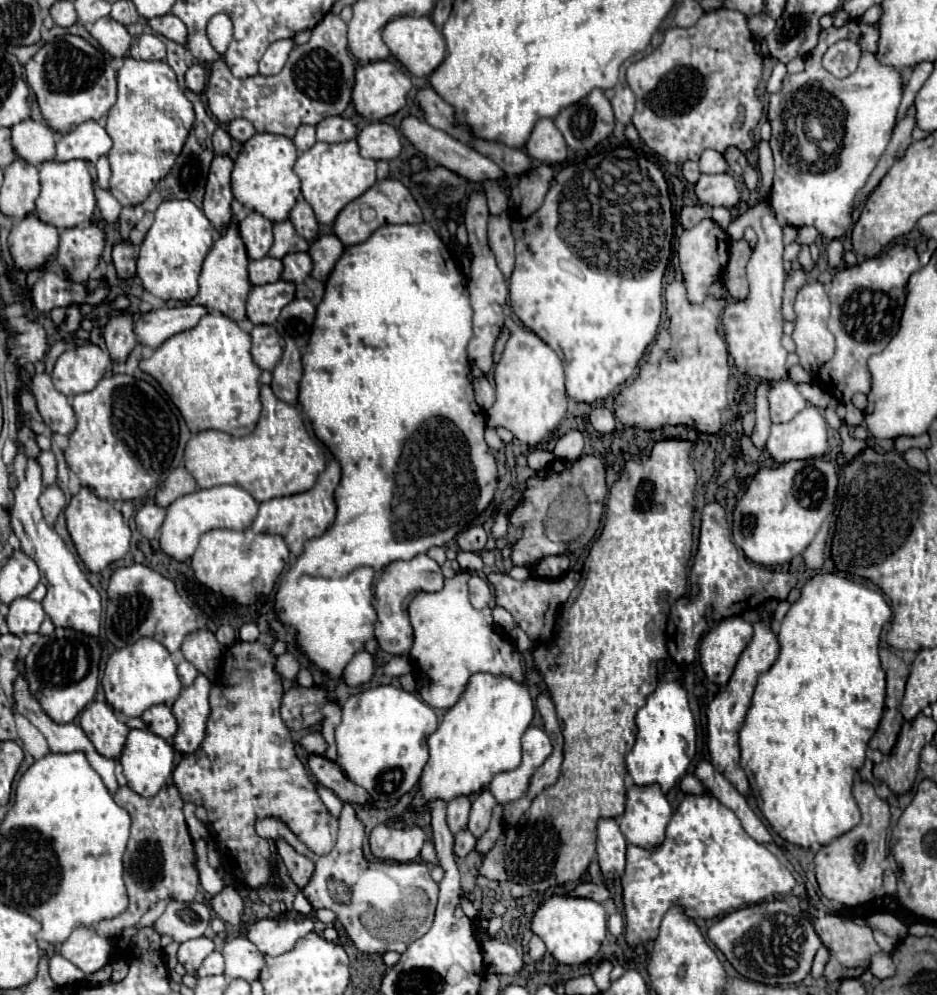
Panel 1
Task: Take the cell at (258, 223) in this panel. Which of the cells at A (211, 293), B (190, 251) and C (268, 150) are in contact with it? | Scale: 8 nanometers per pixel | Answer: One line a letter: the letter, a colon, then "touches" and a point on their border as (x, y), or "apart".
A: touches (242, 239)
B: apart
C: touches (261, 214)

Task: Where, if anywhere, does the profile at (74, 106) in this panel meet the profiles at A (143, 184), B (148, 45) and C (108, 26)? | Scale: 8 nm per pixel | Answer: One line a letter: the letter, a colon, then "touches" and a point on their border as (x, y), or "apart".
A: touches (115, 95)
B: apart
C: touches (105, 51)

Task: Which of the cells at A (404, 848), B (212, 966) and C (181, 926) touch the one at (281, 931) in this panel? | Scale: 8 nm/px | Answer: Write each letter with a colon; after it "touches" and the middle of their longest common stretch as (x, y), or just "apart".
A: apart
B: apart
C: apart

